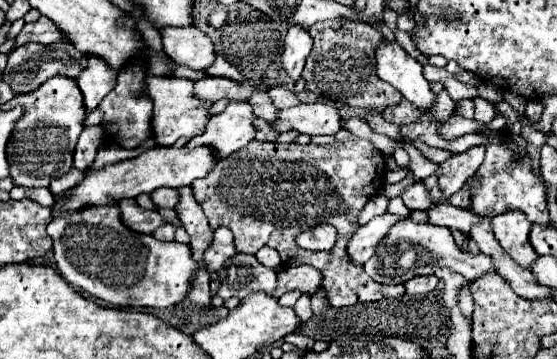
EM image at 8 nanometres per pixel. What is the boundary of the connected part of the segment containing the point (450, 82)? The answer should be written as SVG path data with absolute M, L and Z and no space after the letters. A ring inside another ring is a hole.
M425 64L423 70L425 70L425 76L429 76L429 78L433 76L431 80L443 82L443 86L445 86L445 90L449 92L449 96L451 96L453 102L459 102L459 100L463 100L463 98L476 98L479 96L478 89L475 88L475 86L469 86L469 84L463 84L463 82L455 80L453 74L445 72L445 68L437 68L437 66Z

